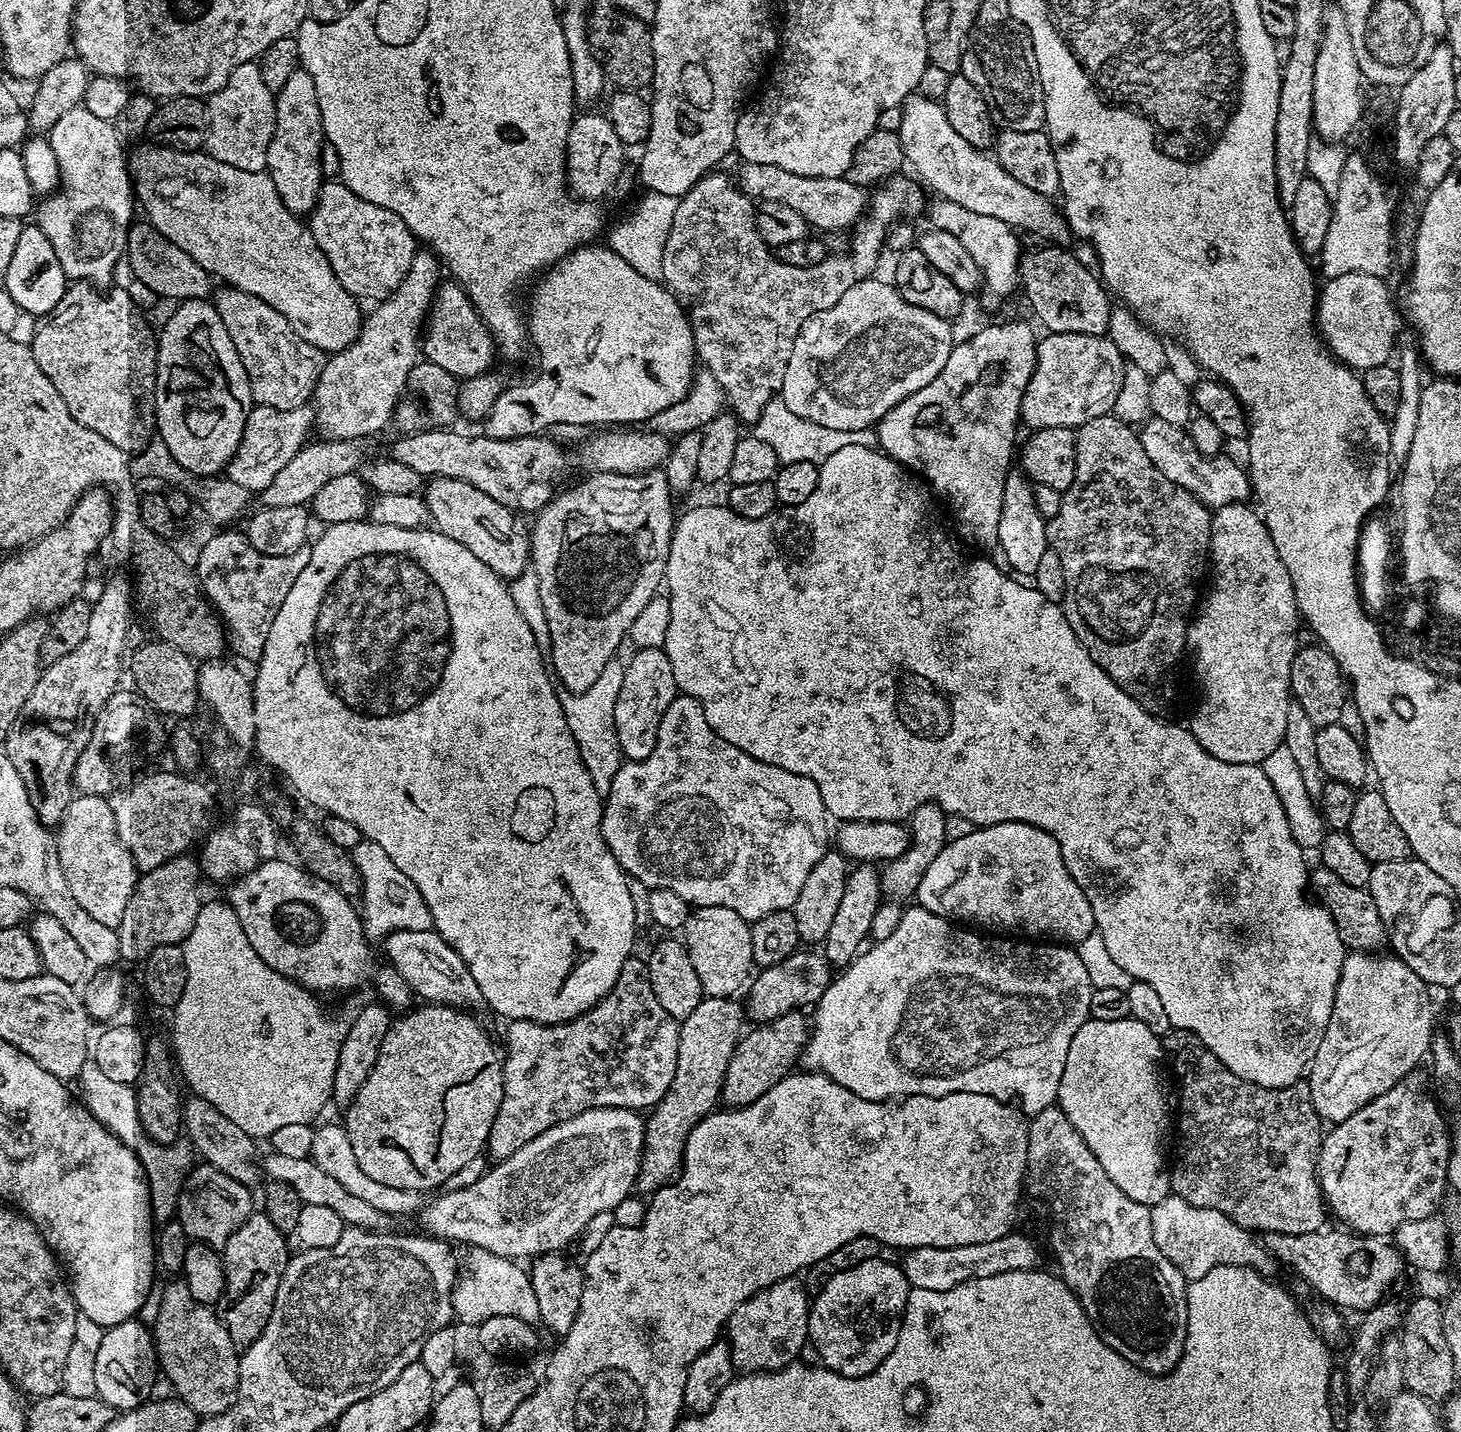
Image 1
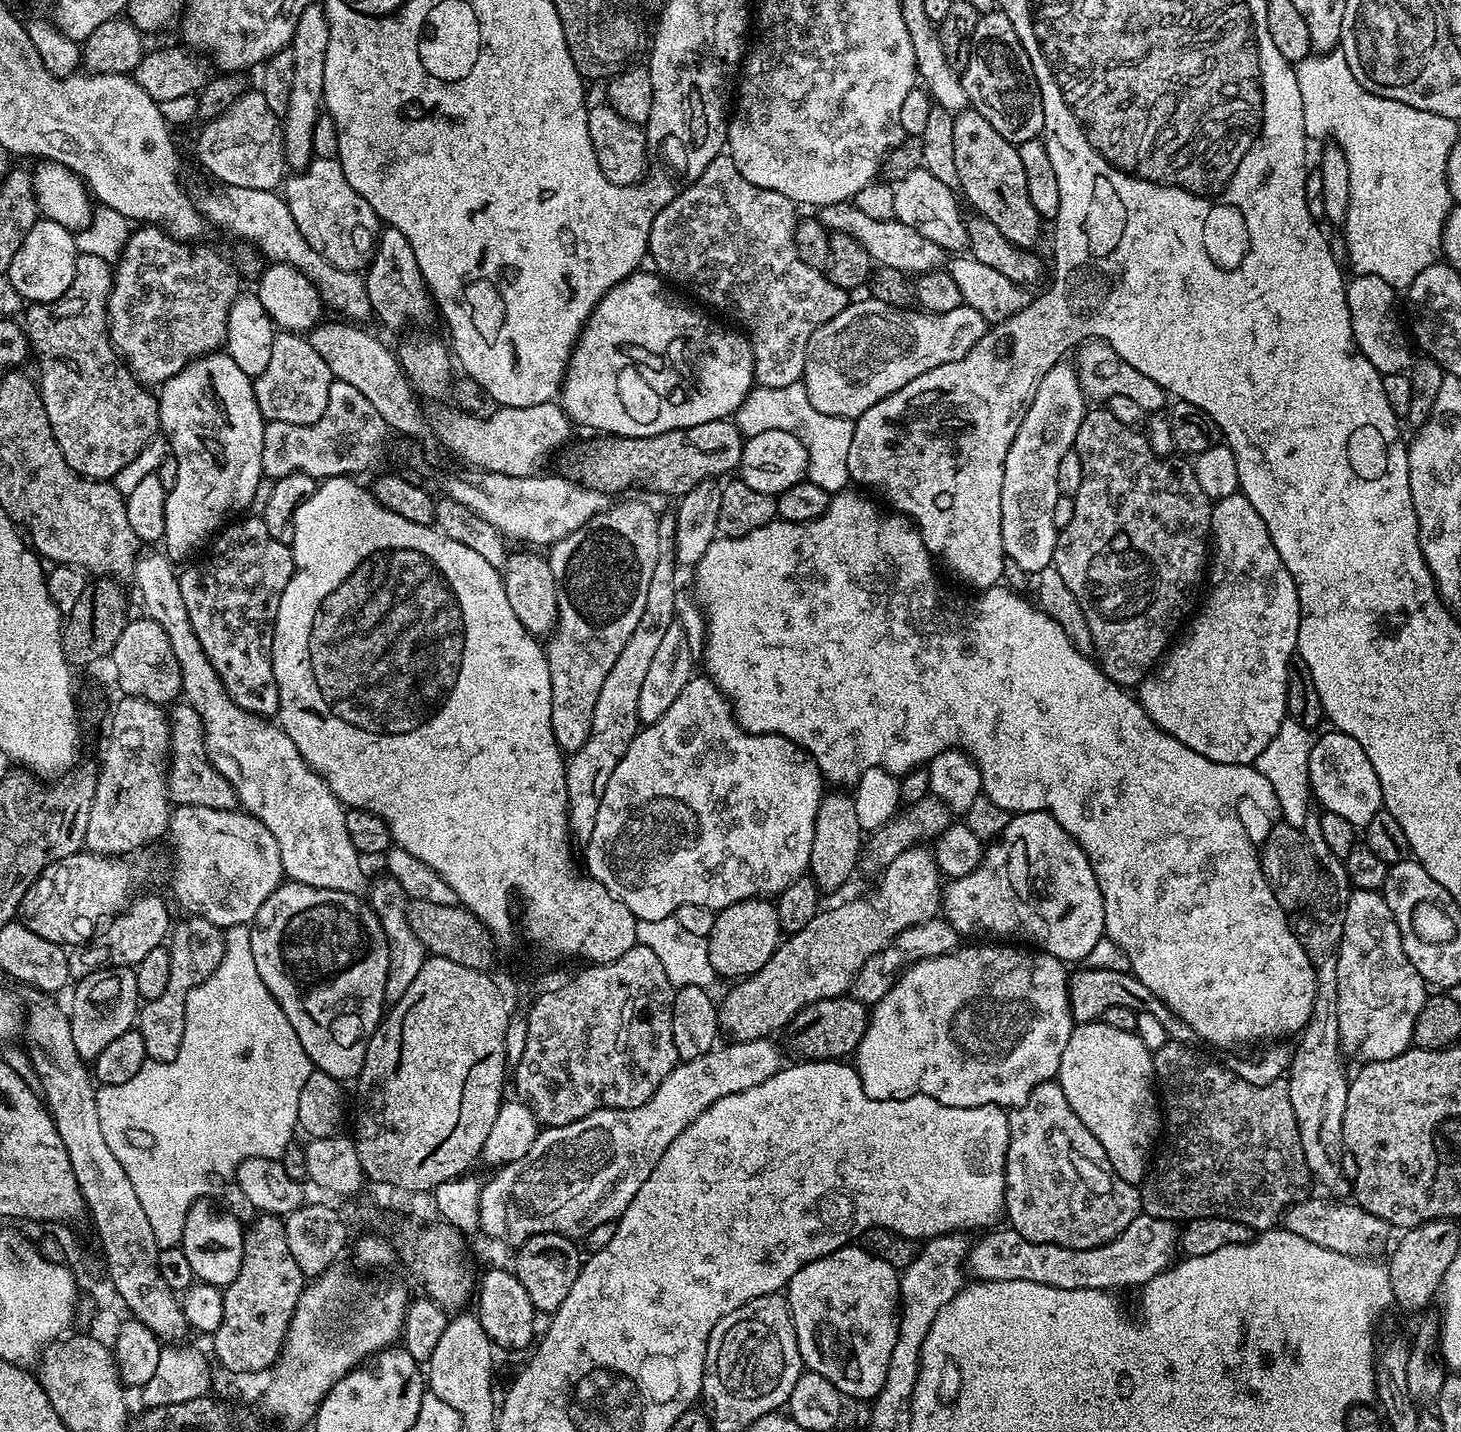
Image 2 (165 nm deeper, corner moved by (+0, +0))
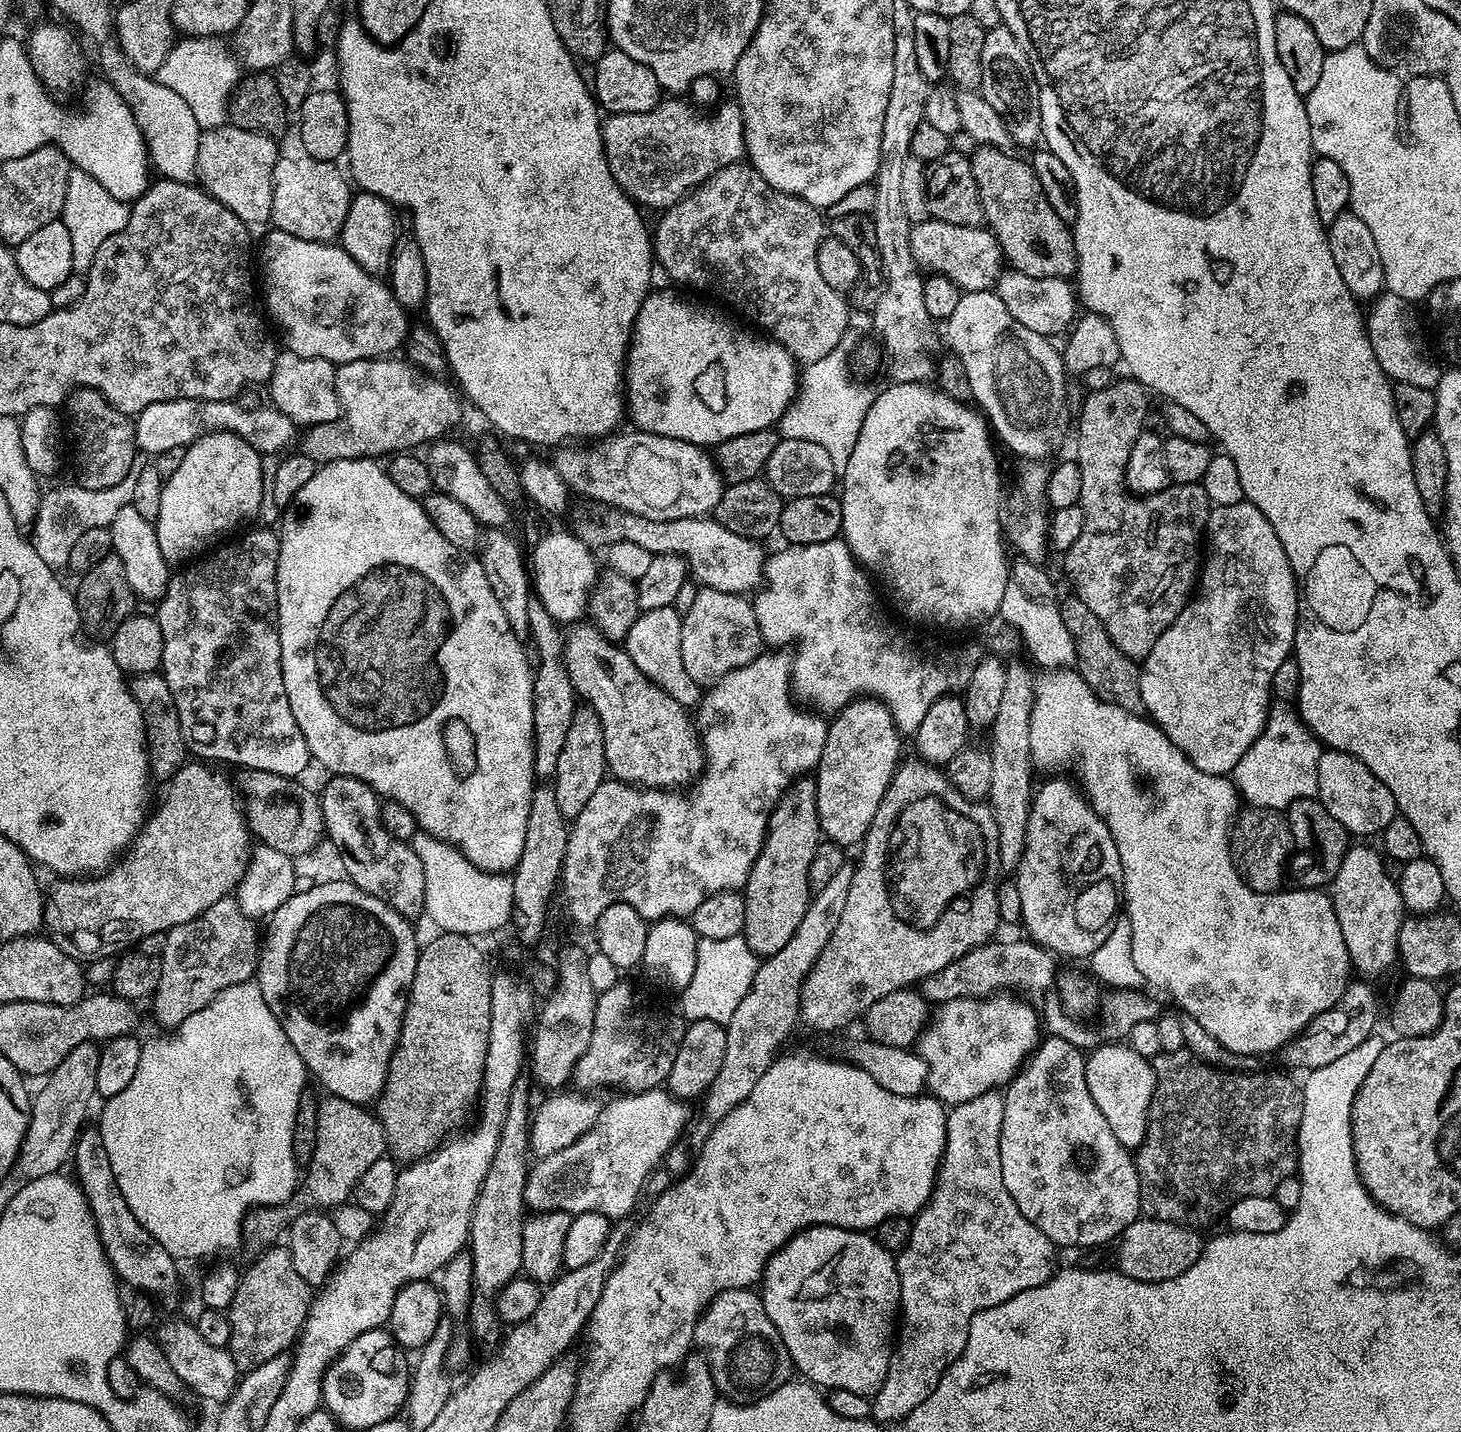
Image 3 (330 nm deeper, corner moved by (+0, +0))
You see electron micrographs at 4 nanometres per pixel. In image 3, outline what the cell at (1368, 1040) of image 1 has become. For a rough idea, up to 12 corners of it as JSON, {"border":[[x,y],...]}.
{"border":[[1349,847],[1330,880],[1353,969],[1397,967],[1406,919],[1377,849]]}

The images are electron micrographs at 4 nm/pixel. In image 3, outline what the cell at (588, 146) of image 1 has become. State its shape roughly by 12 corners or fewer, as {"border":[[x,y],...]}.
{"border":[[668,98],[614,112],[610,174],[645,209],[674,206],[746,156],[739,104]]}

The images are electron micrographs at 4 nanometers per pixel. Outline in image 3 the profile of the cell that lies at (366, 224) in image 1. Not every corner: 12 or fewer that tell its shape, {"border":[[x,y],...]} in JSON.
{"border":[[281,155],[271,223],[327,244],[354,195],[339,163]]}

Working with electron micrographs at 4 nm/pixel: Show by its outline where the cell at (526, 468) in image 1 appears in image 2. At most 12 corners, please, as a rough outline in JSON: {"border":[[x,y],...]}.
{"border":[[731,419],[584,448],[587,487],[679,498],[740,466]]}

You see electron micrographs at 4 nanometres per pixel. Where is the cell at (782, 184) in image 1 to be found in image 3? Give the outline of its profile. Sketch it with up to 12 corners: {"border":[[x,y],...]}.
{"border":[[913,223],[918,269],[961,293],[995,289],[1006,264],[987,227]]}

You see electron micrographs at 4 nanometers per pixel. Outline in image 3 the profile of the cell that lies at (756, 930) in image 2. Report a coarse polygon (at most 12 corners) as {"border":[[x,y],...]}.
{"border":[[816,781],[772,811],[742,889],[742,935],[778,954],[808,909],[821,843]]}

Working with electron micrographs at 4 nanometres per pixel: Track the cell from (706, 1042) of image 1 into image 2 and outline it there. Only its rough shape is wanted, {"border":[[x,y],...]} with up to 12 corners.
{"border":[[927,847],[817,912],[718,1004],[763,1040],[845,995],[902,930],[941,915]]}

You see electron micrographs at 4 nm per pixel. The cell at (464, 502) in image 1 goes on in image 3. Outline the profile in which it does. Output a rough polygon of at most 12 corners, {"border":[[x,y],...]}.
{"border":[[576,624],[564,665],[602,722],[607,771],[691,785],[704,750],[689,709],[619,643]]}

